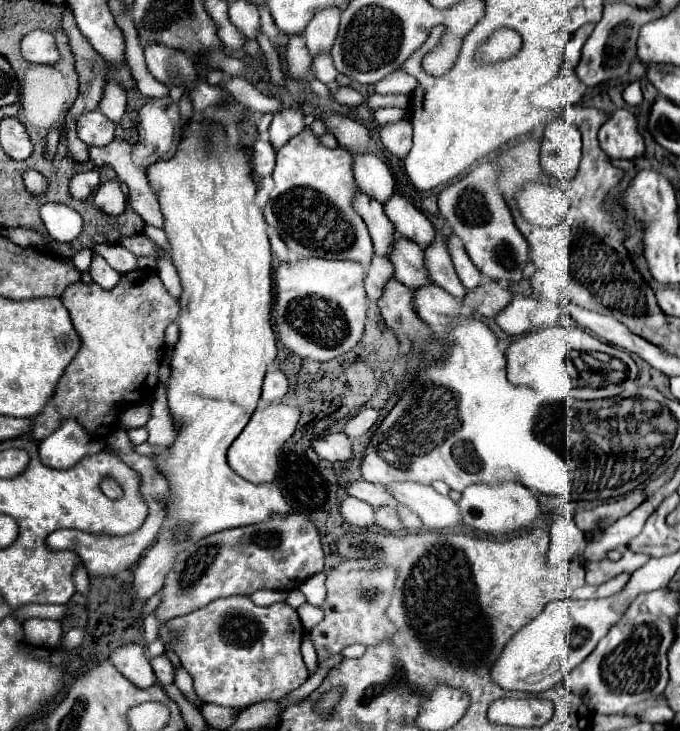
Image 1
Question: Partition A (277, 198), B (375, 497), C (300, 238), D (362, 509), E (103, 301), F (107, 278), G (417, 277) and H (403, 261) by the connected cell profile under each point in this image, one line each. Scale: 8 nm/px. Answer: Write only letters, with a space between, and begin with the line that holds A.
A C
B
D
E
F
G H

